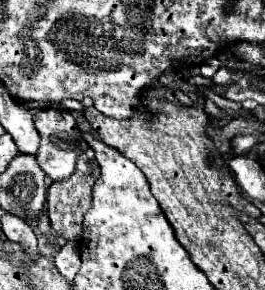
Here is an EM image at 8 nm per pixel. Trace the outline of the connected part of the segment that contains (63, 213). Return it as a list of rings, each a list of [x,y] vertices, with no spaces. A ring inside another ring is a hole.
[[[92,148],[84,150],[80,160],[76,162],[76,172],[68,180],[56,180],[48,188],[48,218],[58,236],[64,240],[78,242],[82,236],[82,220],[84,214],[88,212],[88,206],[92,202],[92,186],[100,178],[100,168],[96,164]]]

